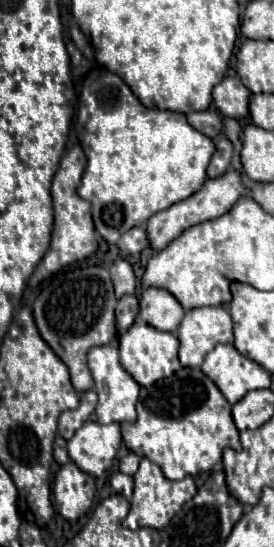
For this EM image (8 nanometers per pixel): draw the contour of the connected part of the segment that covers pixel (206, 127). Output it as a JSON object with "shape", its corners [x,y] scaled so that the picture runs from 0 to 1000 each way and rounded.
{"shape":[[[752,199],[752,203],[723,203],[723,207],[686,207],[679,210],[686,225],[723,236],[730,243],[745,243],[752,250],[781,254],[810,243],[810,218],[781,199]]]}

